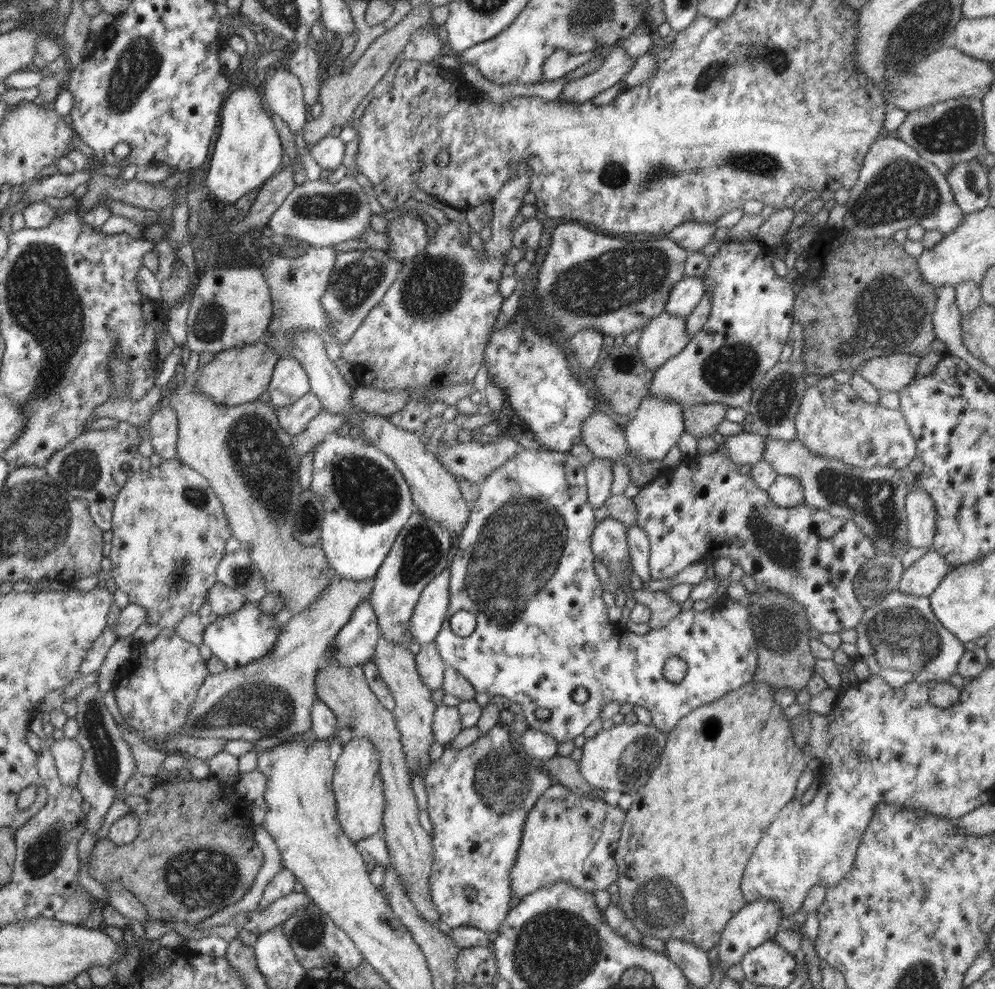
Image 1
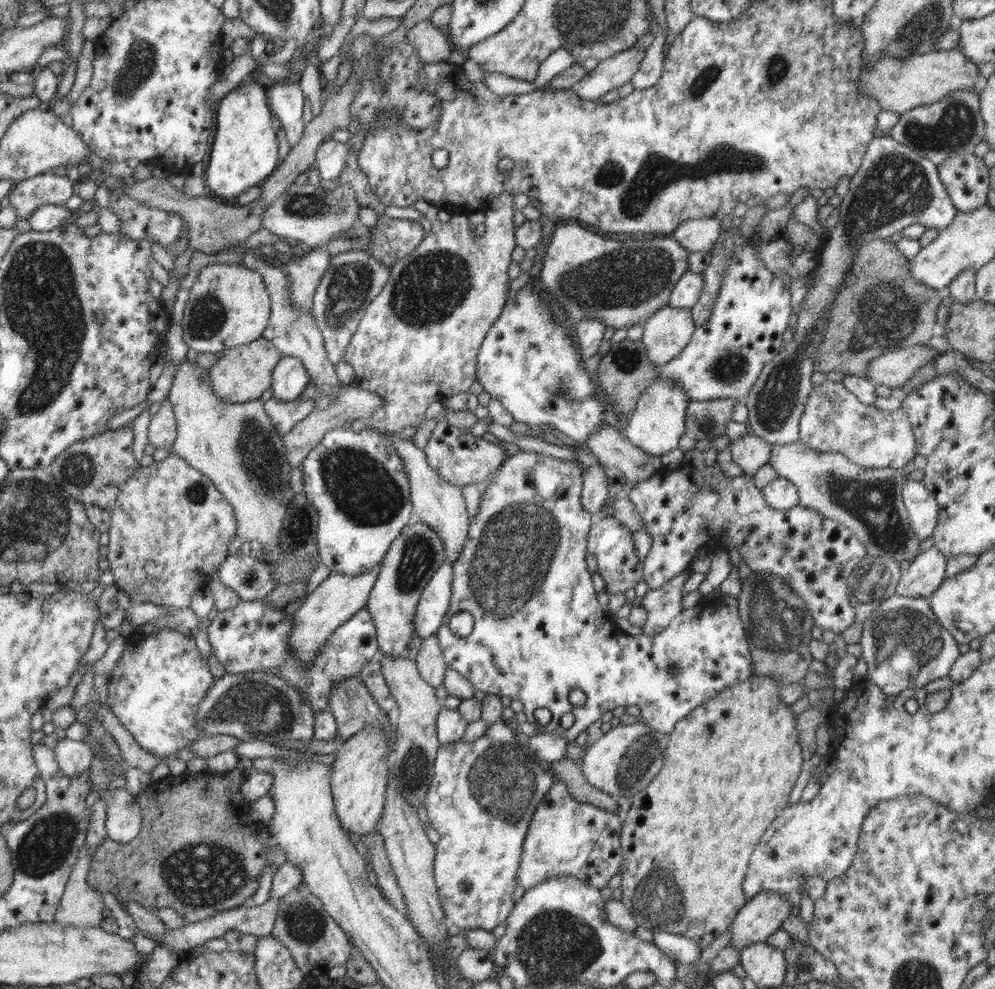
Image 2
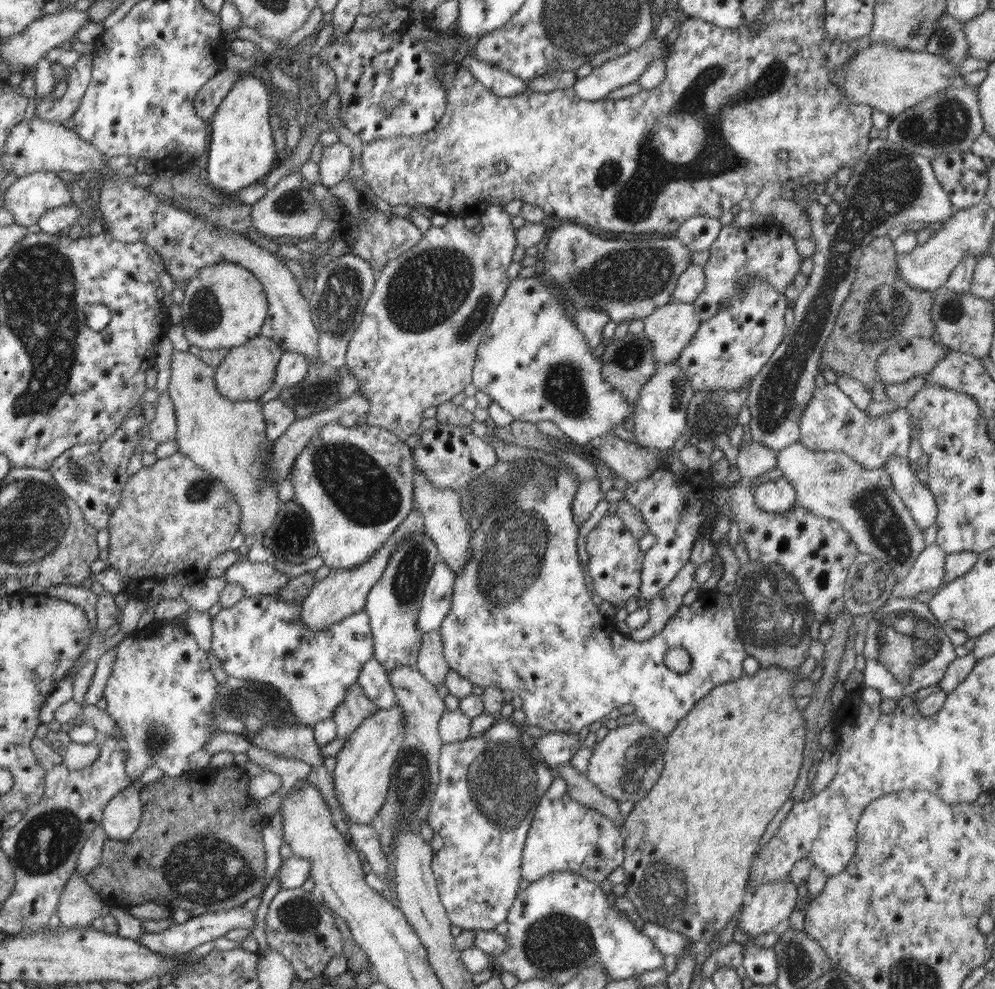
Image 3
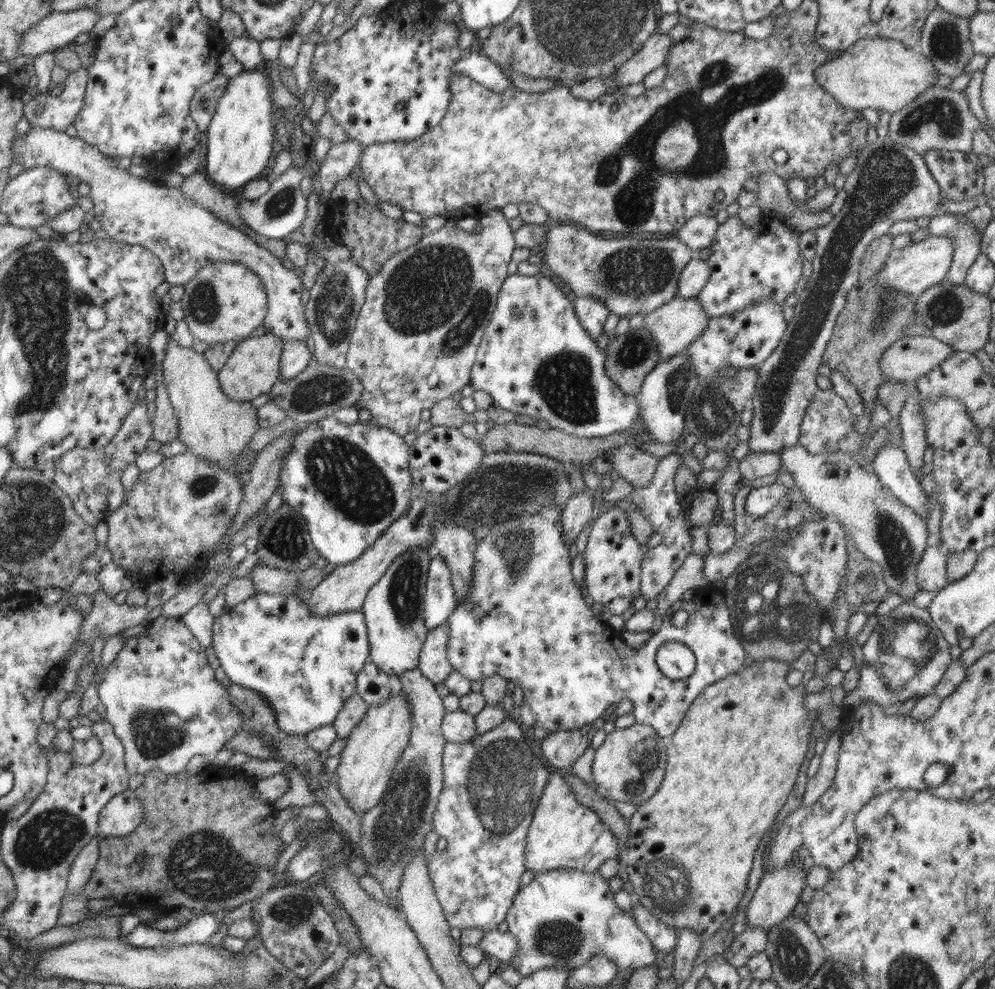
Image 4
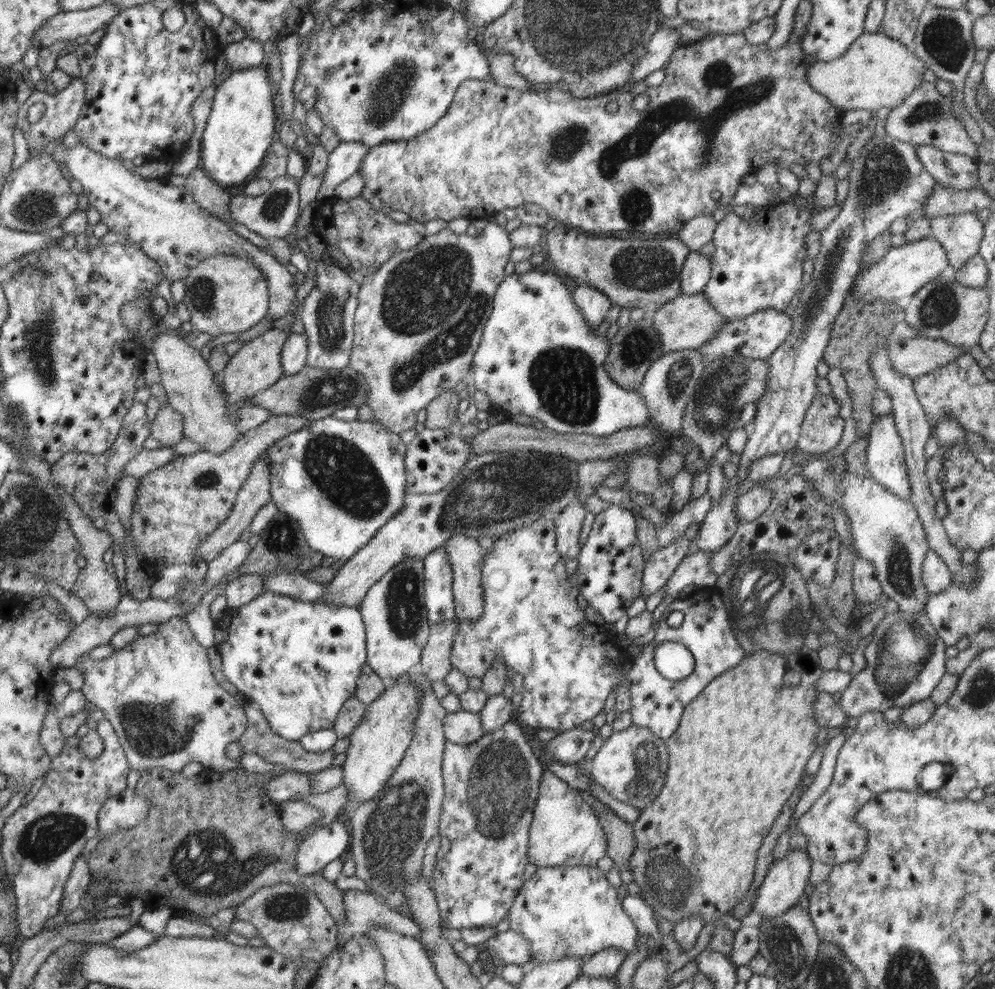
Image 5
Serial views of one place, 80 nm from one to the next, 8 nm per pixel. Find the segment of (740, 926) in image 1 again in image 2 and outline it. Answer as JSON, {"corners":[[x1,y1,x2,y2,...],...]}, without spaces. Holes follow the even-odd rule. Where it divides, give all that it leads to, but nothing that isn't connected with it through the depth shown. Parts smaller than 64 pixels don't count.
{"corners":[[762,891,753,896,750,901,738,911,729,926,732,946,740,955,744,946,765,942,791,913,789,900,774,891]]}

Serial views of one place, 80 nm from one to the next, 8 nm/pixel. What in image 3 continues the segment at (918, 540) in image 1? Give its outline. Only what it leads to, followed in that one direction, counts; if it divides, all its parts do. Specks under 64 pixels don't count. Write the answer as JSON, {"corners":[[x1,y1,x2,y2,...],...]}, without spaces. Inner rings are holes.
{"corners":[[891,456,883,470,890,475,898,496,924,531,937,520,937,504,931,490,912,474,909,461,906,457]]}

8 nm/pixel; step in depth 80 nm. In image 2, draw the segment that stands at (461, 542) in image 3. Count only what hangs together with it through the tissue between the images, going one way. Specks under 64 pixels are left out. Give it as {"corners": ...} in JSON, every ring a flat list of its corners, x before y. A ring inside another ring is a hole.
{"corners":[[391,432,379,433,382,433,391,442,392,448,396,449,396,452,404,463,404,470,406,470,408,480,411,484,413,518,420,522,425,522,428,526,431,526,432,530,436,531,436,534,439,534,445,548,445,560,452,564,458,560,464,548,471,523,471,518,468,517,468,511,466,511,461,487,450,484,442,479,442,475,438,474,438,470,430,467,424,451,414,444,410,436,402,438]]}

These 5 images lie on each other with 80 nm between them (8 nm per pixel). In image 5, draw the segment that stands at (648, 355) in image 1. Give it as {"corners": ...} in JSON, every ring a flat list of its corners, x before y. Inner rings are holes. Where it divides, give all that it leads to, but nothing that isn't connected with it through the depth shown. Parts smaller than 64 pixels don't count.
{"corners":[[703,292,691,295,680,293,676,298,650,314,650,322,654,324,656,334,660,336,664,352,699,350,716,337,718,329,726,323,726,320,724,315,718,314,718,311,714,310]]}

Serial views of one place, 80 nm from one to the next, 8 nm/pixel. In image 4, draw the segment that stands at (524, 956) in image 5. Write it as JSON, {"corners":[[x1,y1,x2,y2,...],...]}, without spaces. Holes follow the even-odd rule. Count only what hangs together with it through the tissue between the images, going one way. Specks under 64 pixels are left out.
{"corners":[[498,928,483,931,478,947,495,963,497,968,506,965,518,953,518,944,514,936,508,931,501,932]]}

